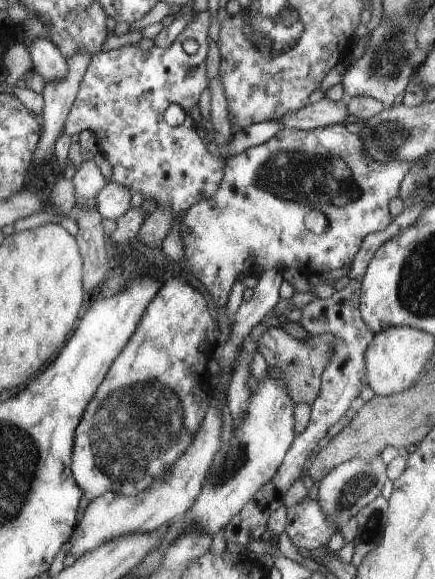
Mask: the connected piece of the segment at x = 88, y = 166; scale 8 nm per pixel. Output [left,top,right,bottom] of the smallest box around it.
[69,159,106,208]

